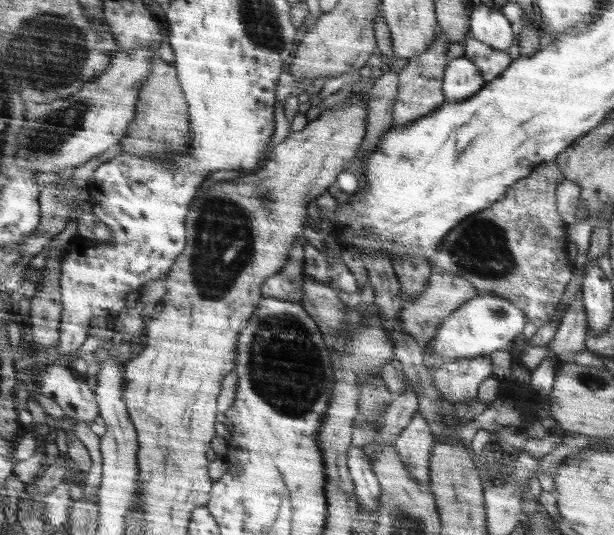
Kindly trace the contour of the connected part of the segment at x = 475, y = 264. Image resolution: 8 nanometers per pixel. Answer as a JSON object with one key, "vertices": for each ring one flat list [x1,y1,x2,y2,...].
{"vertices":[[548,161,547,163,548,166,542,166,540,164,540,170,536,170,536,174,530,174,528,177,516,181,516,186,512,186,512,190,507,191,508,198,501,199,492,205,491,208,471,214,460,221,440,243,437,253,428,256,428,262,431,262,432,272,455,274,472,283,476,287,476,290,479,290,480,294,490,293,500,295,502,298,507,298,527,314,529,322,532,322,536,328,542,328,548,324,548,321,550,321,552,317,552,310,557,308,558,300,560,300,560,296,562,296,564,290,566,290,566,284,572,280,572,266,570,266,570,262,568,262,568,258,566,258,566,254,564,254,564,252,566,252,566,224,564,224,563,218,560,218,558,211,558,186,566,178,557,162]]}

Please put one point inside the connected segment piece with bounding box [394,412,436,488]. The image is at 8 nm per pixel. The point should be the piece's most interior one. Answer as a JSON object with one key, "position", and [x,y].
{"position":[415,443]}

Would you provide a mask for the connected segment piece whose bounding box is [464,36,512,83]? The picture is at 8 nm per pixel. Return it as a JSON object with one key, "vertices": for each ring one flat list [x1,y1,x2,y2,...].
{"vertices":[[468,36,465,41,464,57,478,67,486,83,498,78,510,66,512,60,506,51,494,50,472,36]]}

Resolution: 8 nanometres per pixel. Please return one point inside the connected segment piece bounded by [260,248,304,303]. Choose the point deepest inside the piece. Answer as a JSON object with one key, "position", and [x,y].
{"position":[286,284]}

